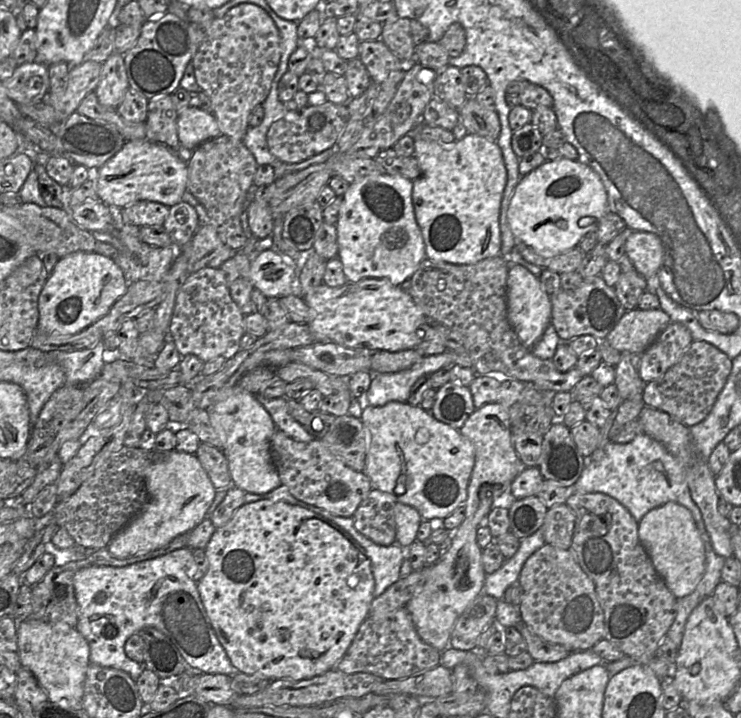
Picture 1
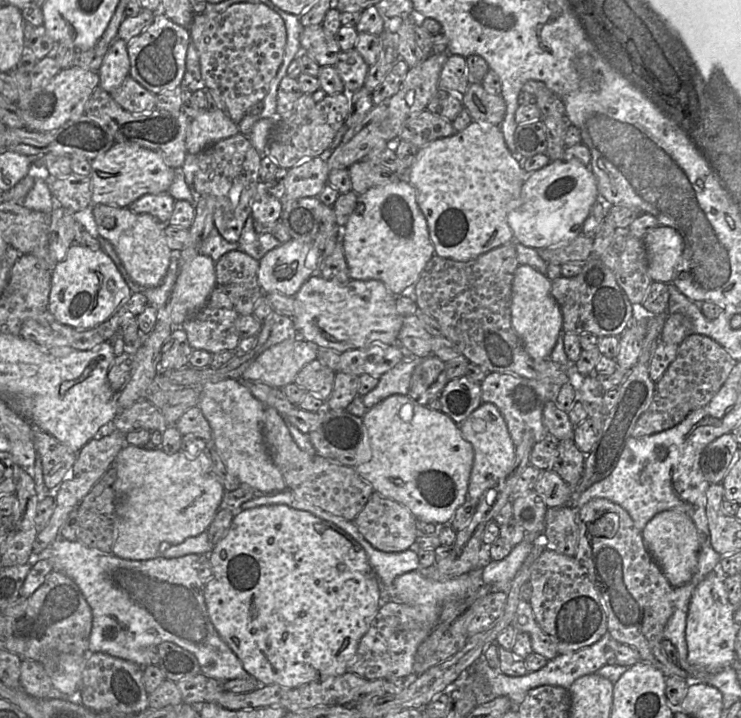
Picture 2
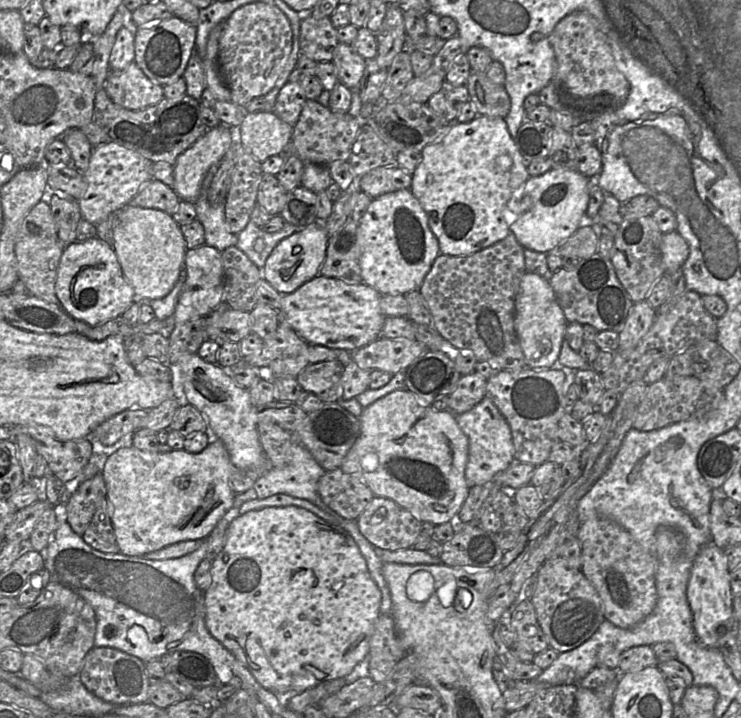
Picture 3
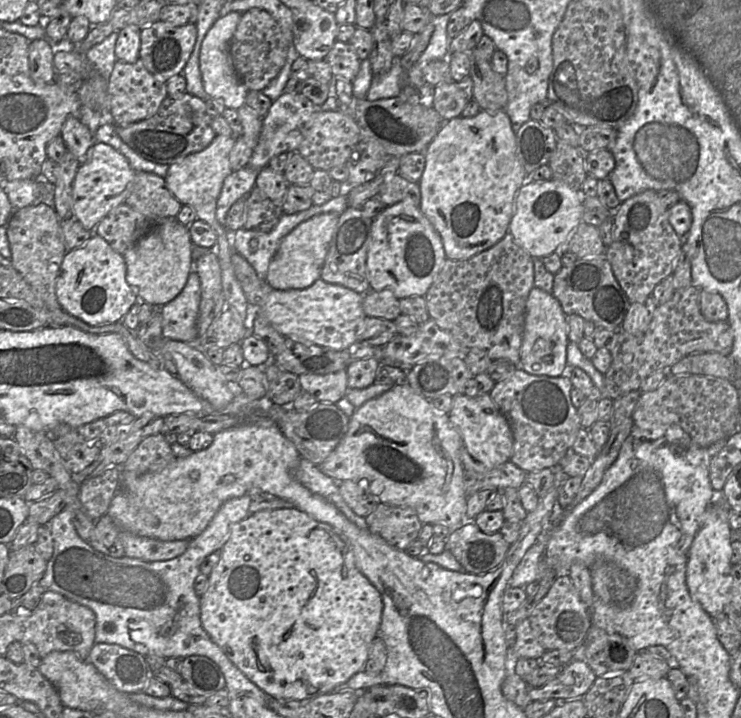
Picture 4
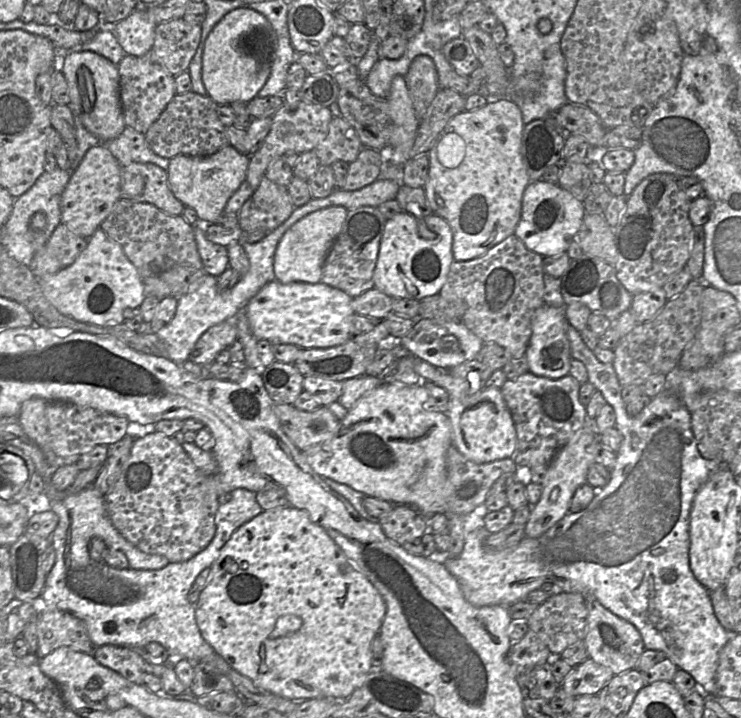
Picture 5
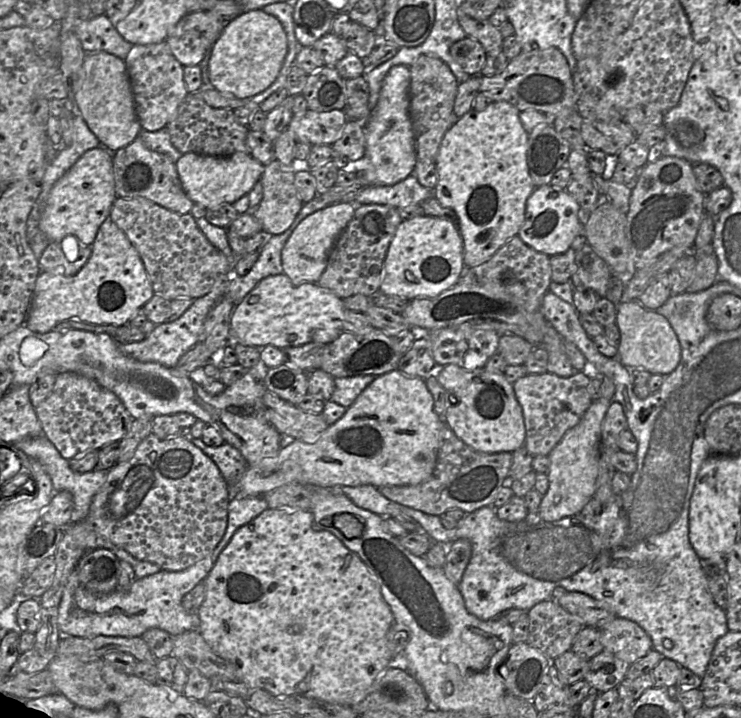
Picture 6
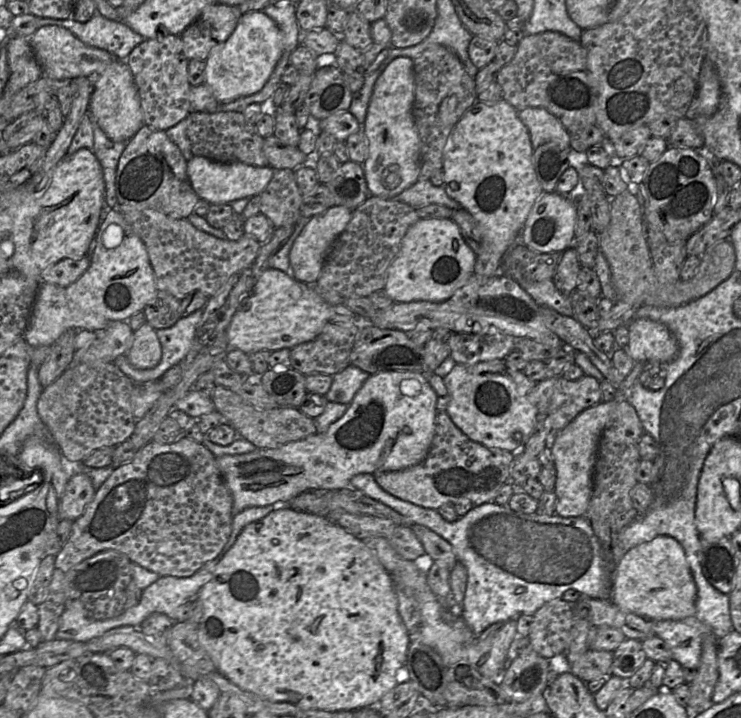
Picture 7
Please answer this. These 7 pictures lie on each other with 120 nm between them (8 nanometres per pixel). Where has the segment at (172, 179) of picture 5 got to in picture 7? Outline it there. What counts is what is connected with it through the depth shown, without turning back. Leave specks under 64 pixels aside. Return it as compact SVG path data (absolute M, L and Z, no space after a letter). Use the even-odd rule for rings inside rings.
M194 155L187 161L187 175L200 199L210 204L227 204L244 197L259 195L273 176L274 169L268 166L253 166L242 162L223 163Z

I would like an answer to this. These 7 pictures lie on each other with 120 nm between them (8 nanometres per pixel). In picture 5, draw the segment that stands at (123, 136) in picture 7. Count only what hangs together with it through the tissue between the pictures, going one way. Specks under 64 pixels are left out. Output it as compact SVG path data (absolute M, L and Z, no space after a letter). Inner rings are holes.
M68 51L67 53L57 53L55 70L61 71L67 81L71 100L68 106L71 108L73 116L79 116L89 132L100 141L107 141L117 138L124 131L126 124L119 94L118 64L114 64L107 58L94 52Z

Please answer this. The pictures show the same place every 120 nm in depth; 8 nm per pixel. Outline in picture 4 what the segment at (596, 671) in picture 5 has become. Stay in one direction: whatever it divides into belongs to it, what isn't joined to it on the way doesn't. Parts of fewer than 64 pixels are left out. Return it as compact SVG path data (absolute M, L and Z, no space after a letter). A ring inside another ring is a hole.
M571 661L563 666L556 678L544 686L531 688L529 697L532 702L582 699L596 678L597 676L585 661Z

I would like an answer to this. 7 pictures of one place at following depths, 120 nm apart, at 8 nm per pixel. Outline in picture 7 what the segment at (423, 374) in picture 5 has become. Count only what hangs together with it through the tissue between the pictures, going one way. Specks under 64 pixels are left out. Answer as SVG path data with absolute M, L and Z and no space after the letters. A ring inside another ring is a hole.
M504 359L472 365L455 364L447 369L443 382L449 394L445 412L468 438L487 448L506 450L514 455L523 451L537 422L537 407L528 400L528 393L537 382L529 380L523 371L509 368Z

